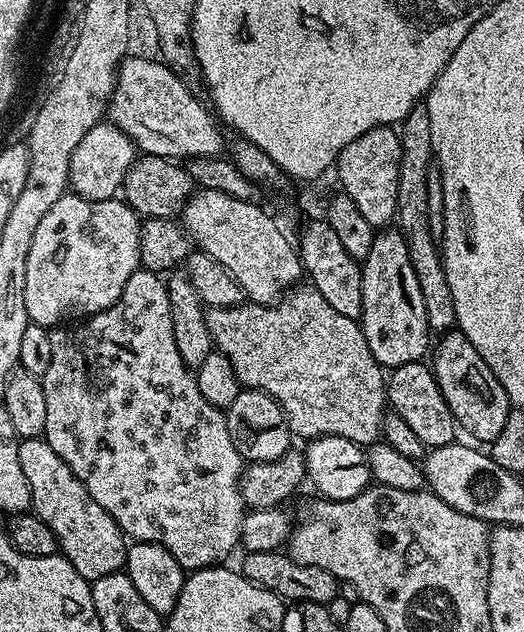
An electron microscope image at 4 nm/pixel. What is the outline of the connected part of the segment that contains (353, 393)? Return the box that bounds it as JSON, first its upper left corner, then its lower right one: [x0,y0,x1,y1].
[207,285,386,448]

